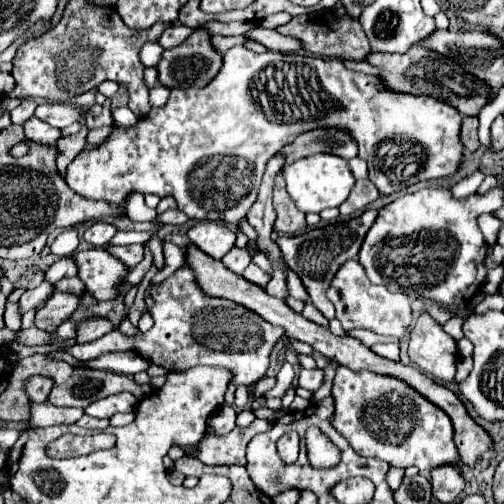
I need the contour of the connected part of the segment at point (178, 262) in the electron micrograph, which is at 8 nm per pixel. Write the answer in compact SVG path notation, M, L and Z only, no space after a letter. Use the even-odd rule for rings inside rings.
M163 241L163 253L165 253L165 269L159 271L159 273L153 277L151 285L161 283L169 273L173 273L175 269L179 269L179 267L185 265L185 253L183 253L183 249L179 249L175 243Z

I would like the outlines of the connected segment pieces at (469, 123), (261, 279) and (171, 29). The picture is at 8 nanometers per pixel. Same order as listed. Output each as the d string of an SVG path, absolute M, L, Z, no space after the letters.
M465 117L463 127L461 127L461 141L467 151L475 153L479 149L479 137L477 137L477 127L479 119L477 117Z
M251 263L251 265L245 269L243 277L245 277L247 281L251 281L251 283L259 285L259 287L265 287L265 285L267 285L267 281L269 281L269 275L267 275L267 273L263 273L255 263Z
M171 25L161 33L159 37L159 44L164 49L171 49L177 45L180 45L191 35L193 29L184 25Z

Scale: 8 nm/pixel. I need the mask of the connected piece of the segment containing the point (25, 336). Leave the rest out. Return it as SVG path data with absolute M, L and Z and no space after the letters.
M31 327L31 329L23 329L17 337L17 343L23 343L23 345L43 345L51 339L51 335L45 335L45 331L37 329L37 327Z

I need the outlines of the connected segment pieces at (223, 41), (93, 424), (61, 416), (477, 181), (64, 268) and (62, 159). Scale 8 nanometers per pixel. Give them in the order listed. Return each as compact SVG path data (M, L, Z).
M215 35L215 37L211 37L211 43L213 43L213 47L215 47L215 51L219 51L221 55L225 55L227 53L227 49L231 49L233 45L241 45L245 41L245 37L221 37L221 35Z
M83 415L79 421L77 421L79 427L85 427L85 429L93 429L93 431L103 431L109 421L107 419L95 419L95 417L89 417L89 415Z
M49 401L33 403L30 412L31 419L29 421L7 421L3 428L24 431L31 428L51 427L51 425L69 425L69 423L75 423L83 415L83 409L77 409L77 407L69 407L69 409L55 407Z
M475 171L473 175L469 175L469 177L461 179L459 183L455 183L455 185L451 187L453 197L455 197L455 199L463 199L463 197L473 195L473 193L477 191L477 187L481 185L481 181L483 181L483 179L485 179L485 173L483 173L483 171Z
M61 257L57 263L53 263L49 267L49 271L45 273L45 279L49 283L57 283L57 279L63 279L63 277L75 277L77 275L77 265L71 257Z
M85 121L83 123L83 131L79 135L73 135L73 137L63 137L59 139L57 143L57 149L59 149L59 155L57 155L57 171L61 171L61 175L65 177L67 173L67 165L75 159L77 153L81 153L87 145L87 127L85 127Z

